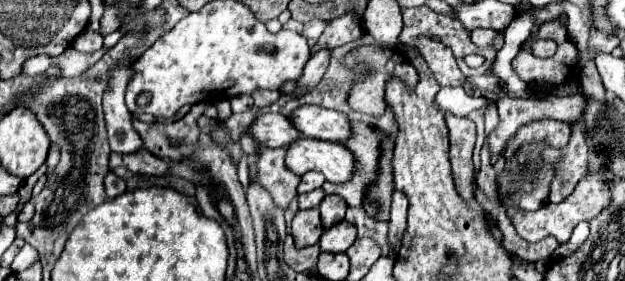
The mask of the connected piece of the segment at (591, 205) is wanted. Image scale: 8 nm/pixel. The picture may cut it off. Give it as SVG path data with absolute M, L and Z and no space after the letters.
M590 146L590 172L586 174L584 182L578 184L578 188L574 190L574 194L570 194L562 204L548 204L544 206L544 210L538 212L514 212L512 216L512 224L516 228L516 232L526 240L526 242L538 242L544 236L554 236L558 240L558 244L564 244L570 240L572 230L578 222L590 222L596 214L600 214L600 210L604 210L604 206L608 206L608 186L604 186L602 178L604 178L606 170L604 170L604 154L596 152Z

